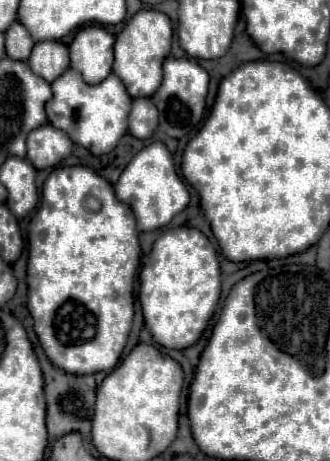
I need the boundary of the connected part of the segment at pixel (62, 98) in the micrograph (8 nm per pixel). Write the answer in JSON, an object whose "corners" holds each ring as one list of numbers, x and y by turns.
{"corners":[[70,68,66,70,66,74,52,82,52,92,54,98,46,104,46,114,54,128,66,130,74,144,84,146,96,156,108,154,118,146,120,138,126,134,128,128,132,98,126,94,126,88,116,74,110,74,104,82,92,86,82,80,82,74]]}

